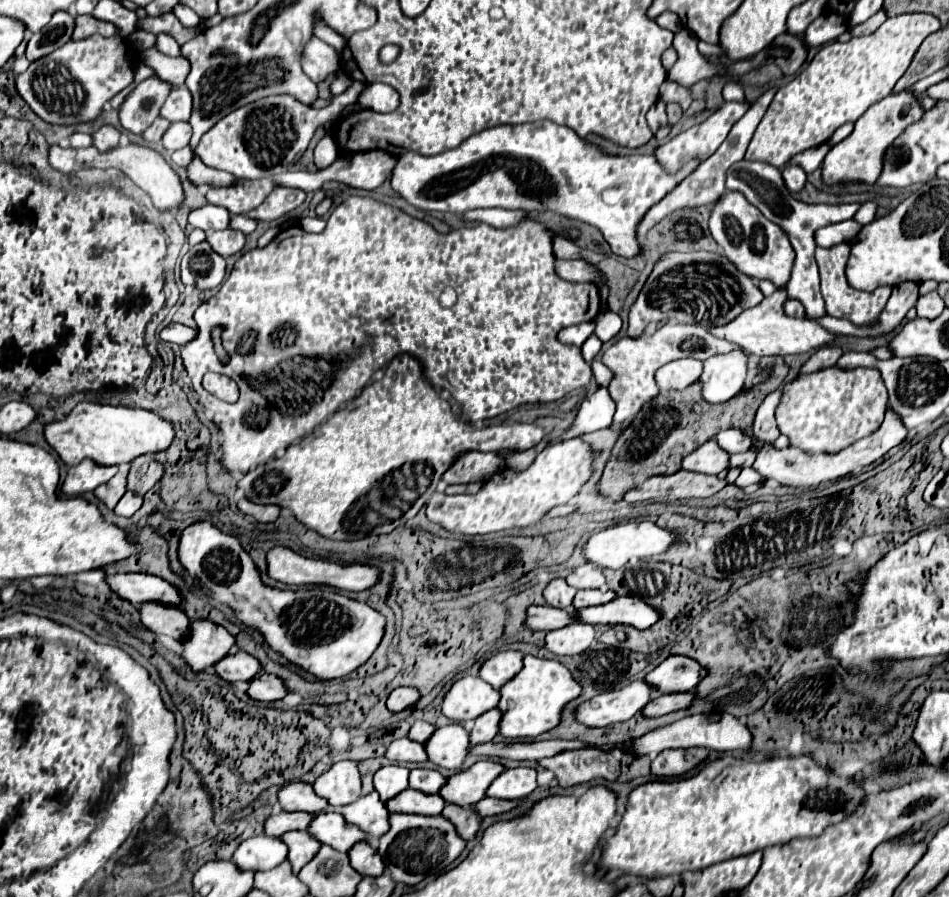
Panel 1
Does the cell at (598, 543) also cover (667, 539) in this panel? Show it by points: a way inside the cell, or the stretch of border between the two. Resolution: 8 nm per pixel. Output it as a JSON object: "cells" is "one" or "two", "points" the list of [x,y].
{"cells":"one","points":[[633,541]]}

